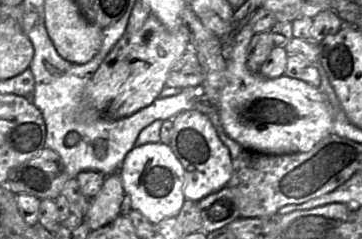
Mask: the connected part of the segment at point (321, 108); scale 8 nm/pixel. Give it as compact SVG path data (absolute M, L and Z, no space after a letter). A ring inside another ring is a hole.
M246 24L241 31L234 38L234 42L229 49L226 49L226 71L224 76L224 86L219 95L219 115L221 119L222 126L226 134L240 144L244 149L249 151L256 151L263 154L270 155L282 155L282 154L293 154L293 153L304 153L310 151L318 142L331 134L331 128L334 121L333 108L328 102L324 94L312 85L295 78L290 78L287 76L281 76L276 79L266 79L262 77L259 73L253 73L247 68L247 50L250 44L254 32L249 24Z

